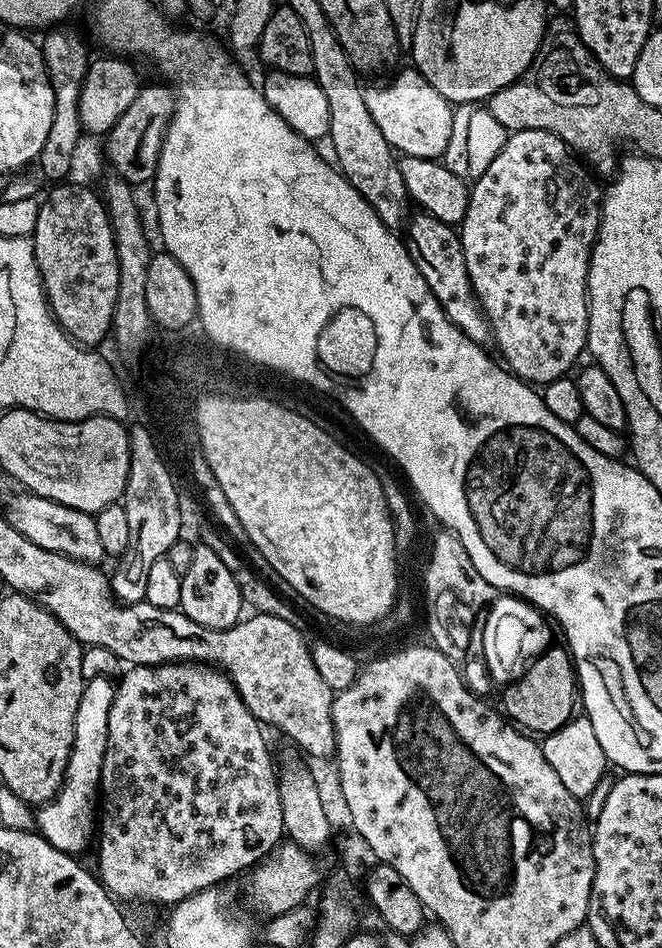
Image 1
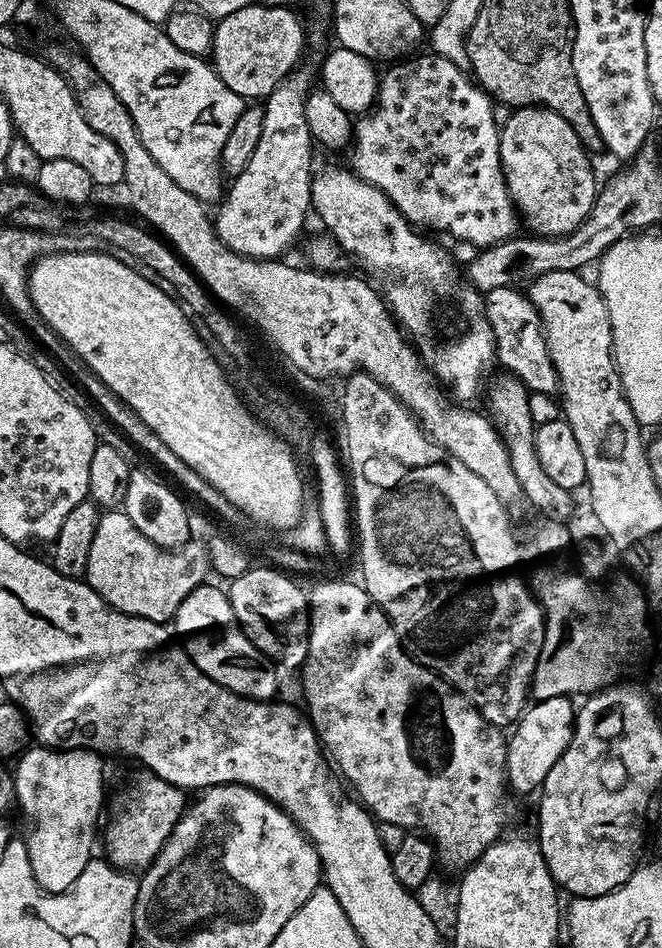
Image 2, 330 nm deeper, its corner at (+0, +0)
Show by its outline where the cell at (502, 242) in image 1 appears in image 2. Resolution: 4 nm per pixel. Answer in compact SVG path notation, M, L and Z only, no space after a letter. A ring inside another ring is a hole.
M533 106L518 108L500 129L500 161L504 171L504 181L512 195L519 215L529 233L538 236L568 236L590 214L596 201L598 180L592 169L593 157L589 155L584 143L574 134L574 126L566 122L554 110Z

